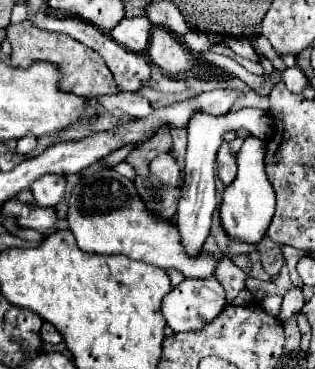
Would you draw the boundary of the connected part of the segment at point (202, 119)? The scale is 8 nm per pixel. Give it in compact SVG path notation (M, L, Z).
M242 108L236 112L226 112L222 116L212 116L196 110L188 122L188 150L186 150L186 176L184 176L184 186L178 202L178 212L176 212L176 222L178 230L182 234L182 244L186 246L188 254L198 254L212 224L212 214L217 208L216 184L214 184L214 164L216 164L216 152L220 144L224 142L224 134L228 132L238 132L246 130L256 138L266 140L272 130L272 122L268 112L256 110L256 108Z

